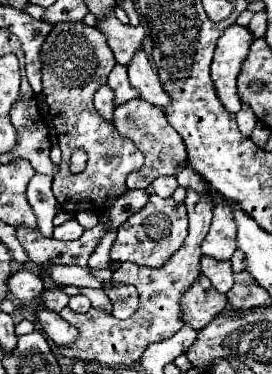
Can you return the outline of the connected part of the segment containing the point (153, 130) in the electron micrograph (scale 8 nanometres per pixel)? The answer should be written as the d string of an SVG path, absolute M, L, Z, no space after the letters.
M140 98L126 102L114 110L112 124L116 126L116 130L122 136L130 138L146 158L144 168L140 168L138 172L132 172L128 176L128 180L126 180L128 188L148 188L160 176L174 176L176 174L176 162L186 162L184 142L180 142L180 136L168 124L164 112L156 110L156 106L148 106L148 102L144 102Z

